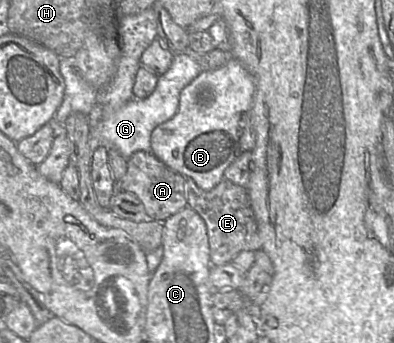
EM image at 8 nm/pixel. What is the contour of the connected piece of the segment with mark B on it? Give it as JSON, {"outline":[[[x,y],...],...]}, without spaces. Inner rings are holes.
{"outline":[[[235,58],[217,69],[201,71],[181,91],[177,113],[153,130],[150,137],[151,153],[173,171],[191,178],[199,188],[213,189],[224,178],[226,168],[255,146],[256,136],[251,123],[255,90],[251,73]]]}

